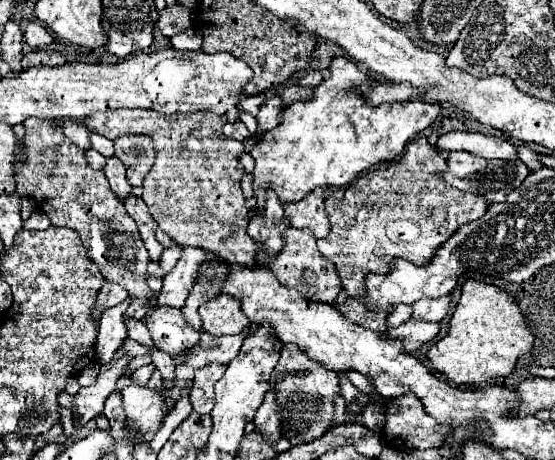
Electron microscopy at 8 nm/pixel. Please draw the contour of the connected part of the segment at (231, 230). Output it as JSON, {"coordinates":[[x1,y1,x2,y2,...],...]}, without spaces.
{"coordinates":[[111,109,105,113,93,113,85,119,85,127,89,131,99,133,107,139,117,139,121,135,149,135,155,147,155,163,151,171,143,179,143,201,149,207,149,213,157,221,157,225,173,237,177,243,201,247,215,255,223,255,229,263,241,265,255,265,257,257,257,243,247,235,249,223,249,209,245,207,245,197,241,193,241,177,243,165,239,163,239,155,243,153,243,143,227,139,221,129,227,123,225,115,209,115,209,113,195,113,195,115,161,115,157,111,147,109]]}

